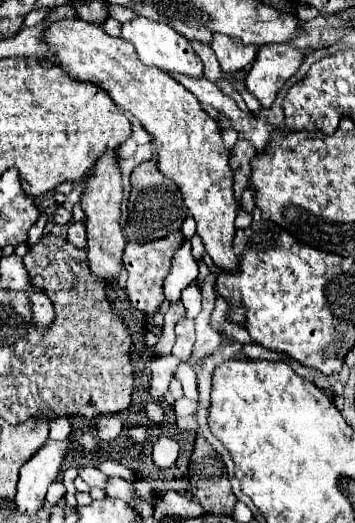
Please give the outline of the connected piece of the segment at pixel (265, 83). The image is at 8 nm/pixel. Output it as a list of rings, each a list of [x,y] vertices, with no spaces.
[[[289,43],[261,47],[247,75],[247,89],[259,99],[261,105],[271,105],[285,81],[297,73],[303,57],[305,53]]]

